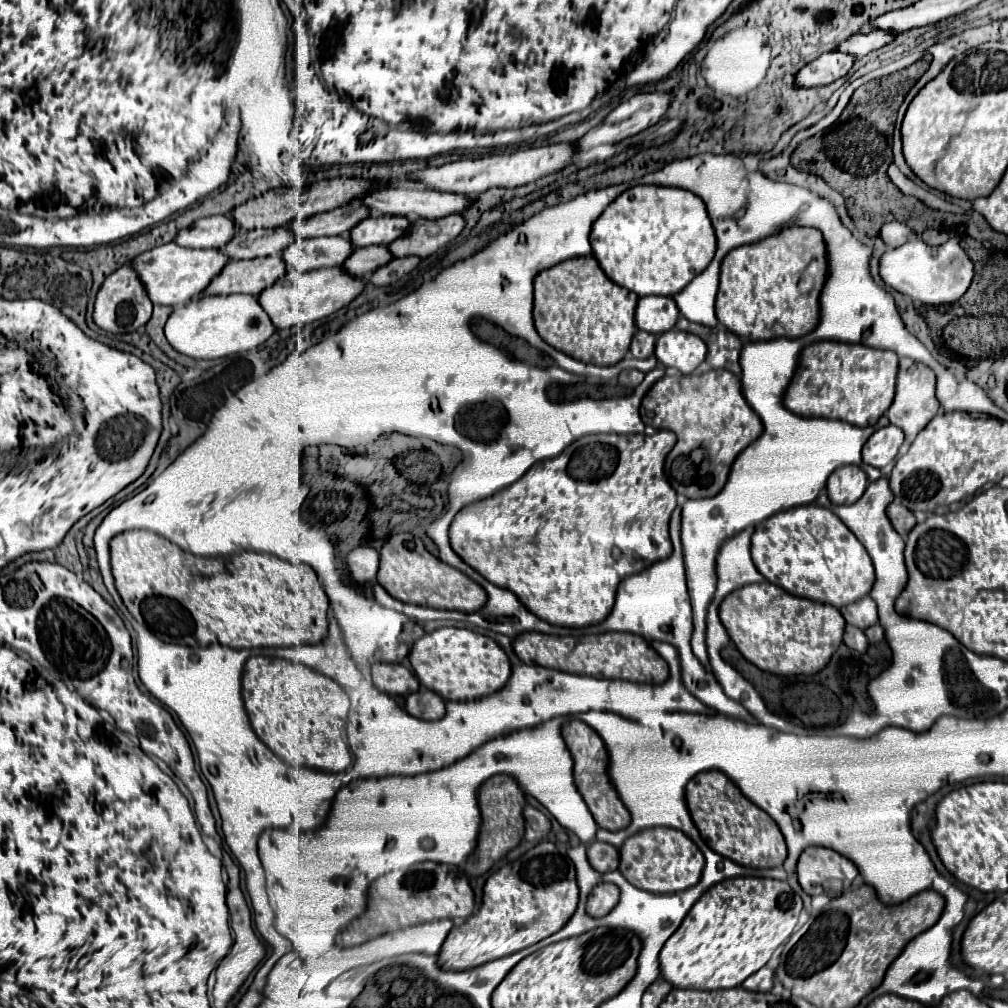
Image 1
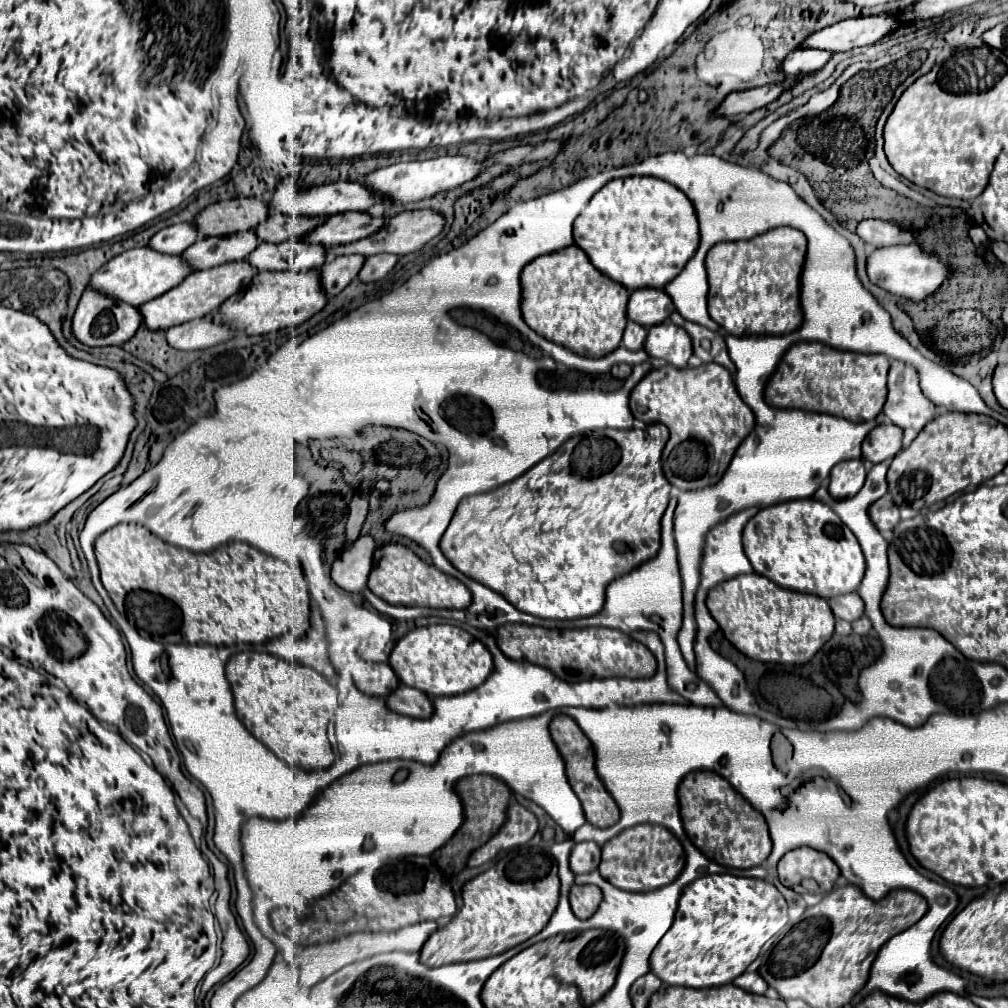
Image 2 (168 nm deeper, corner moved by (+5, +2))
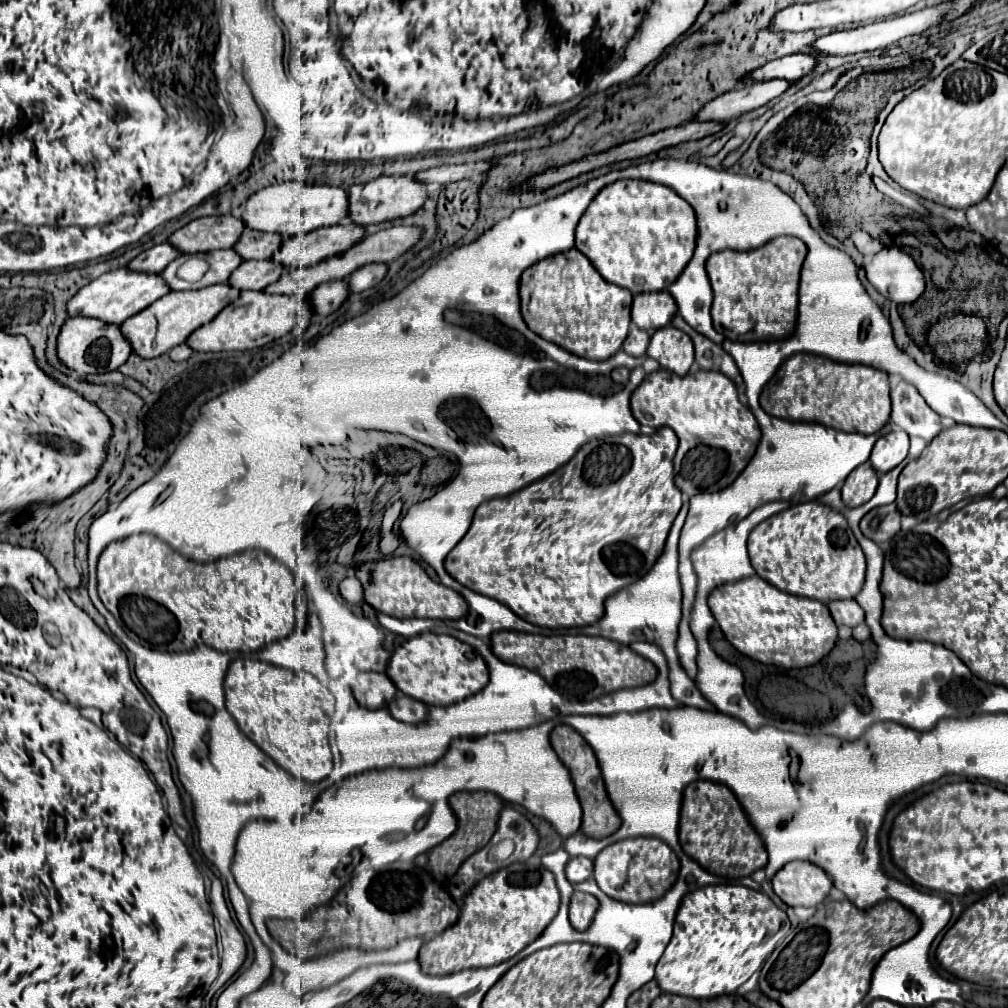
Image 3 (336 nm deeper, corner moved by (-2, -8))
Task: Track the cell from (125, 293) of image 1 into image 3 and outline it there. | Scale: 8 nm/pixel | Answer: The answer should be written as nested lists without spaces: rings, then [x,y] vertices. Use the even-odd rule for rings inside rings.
[[[70,318],[62,324],[58,340],[56,340],[56,356],[58,360],[82,374],[106,374],[112,370],[118,370],[130,356],[132,348],[128,346],[128,342],[124,340],[124,336],[120,334],[118,326],[104,326],[104,322],[96,322],[94,318]]]

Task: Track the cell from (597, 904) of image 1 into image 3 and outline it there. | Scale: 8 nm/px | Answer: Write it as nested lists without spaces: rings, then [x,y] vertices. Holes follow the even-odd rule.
[[[574,892],[572,902],[570,902],[570,924],[574,930],[586,930],[598,910],[598,900],[592,894],[584,892]]]

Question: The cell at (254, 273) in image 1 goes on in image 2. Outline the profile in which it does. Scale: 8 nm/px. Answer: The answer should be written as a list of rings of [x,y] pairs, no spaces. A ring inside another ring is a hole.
[[[239,260],[239,262],[229,262],[229,264],[221,264],[217,268],[209,268],[209,270],[199,270],[189,274],[177,288],[169,290],[167,294],[159,296],[157,300],[151,300],[149,304],[143,304],[139,310],[143,314],[143,322],[151,328],[151,330],[167,330],[169,326],[175,324],[183,324],[189,320],[195,320],[199,316],[205,316],[213,310],[217,310],[229,296],[245,290],[251,280],[255,278],[257,270],[247,262],[247,260]]]

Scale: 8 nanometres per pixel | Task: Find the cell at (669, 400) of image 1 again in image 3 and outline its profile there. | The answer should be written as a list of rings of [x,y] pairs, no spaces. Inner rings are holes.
[[[656,370],[632,392],[630,408],[634,418],[652,428],[668,426],[680,438],[674,456],[674,476],[680,492],[694,496],[718,492],[730,486],[752,460],[760,442],[760,428],[748,406],[740,404],[730,378],[712,370],[698,370],[686,376]]]

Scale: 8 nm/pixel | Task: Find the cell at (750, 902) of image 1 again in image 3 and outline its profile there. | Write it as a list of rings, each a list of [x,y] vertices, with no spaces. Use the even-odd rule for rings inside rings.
[[[702,886],[682,898],[674,934],[656,966],[662,992],[688,998],[716,998],[736,992],[790,930],[790,920],[766,894],[738,886]]]

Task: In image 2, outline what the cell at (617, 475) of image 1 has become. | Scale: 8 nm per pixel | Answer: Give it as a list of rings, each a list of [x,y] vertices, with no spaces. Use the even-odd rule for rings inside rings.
[[[649,424],[645,430],[595,430],[585,436],[573,436],[569,442],[565,442],[555,454],[547,456],[533,468],[529,468],[525,474],[521,474],[517,480],[503,484],[501,488],[477,494],[461,500],[457,506],[457,512],[445,530],[445,536],[441,538],[441,550],[445,552],[447,560],[469,578],[485,584],[487,588],[493,588],[497,594],[505,596],[517,610],[537,616],[537,618],[549,618],[549,620],[575,620],[575,618],[587,618],[601,612],[605,604],[605,588],[615,576],[623,576],[625,572],[631,572],[637,568],[637,564],[643,564],[645,560],[653,558],[659,552],[661,546],[661,516],[669,502],[669,490],[671,484],[663,476],[661,468],[661,452],[665,448],[665,442],[669,440],[669,430],[665,424]]]

